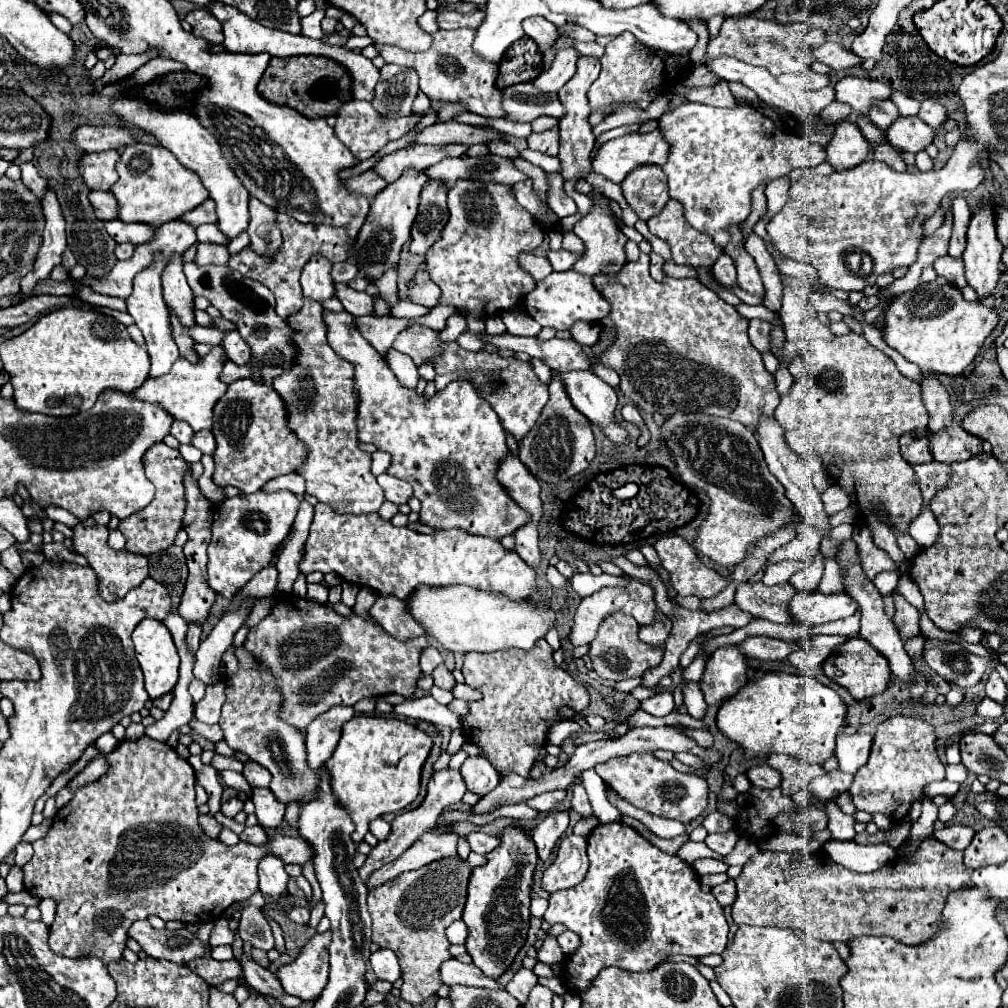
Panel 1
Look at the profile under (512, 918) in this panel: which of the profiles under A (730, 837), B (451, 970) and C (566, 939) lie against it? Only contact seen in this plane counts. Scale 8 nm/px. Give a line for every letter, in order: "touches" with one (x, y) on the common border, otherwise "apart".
A: apart
B: touches (483, 972)
C: apart

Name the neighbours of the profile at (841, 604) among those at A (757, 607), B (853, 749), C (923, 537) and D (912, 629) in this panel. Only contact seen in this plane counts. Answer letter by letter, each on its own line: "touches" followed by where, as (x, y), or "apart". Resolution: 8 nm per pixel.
A: touches (788, 608)
B: apart
C: apart
D: apart

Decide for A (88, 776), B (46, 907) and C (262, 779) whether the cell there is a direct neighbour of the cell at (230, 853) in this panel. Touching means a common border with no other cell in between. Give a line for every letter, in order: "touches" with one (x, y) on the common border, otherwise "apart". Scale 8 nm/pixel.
A: touches (99, 777)
B: touches (56, 907)
C: apart

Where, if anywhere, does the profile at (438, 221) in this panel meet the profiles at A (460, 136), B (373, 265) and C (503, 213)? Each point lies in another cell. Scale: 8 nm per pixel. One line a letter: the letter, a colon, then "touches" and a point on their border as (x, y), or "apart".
A: apart
B: touches (417, 211)
C: touches (445, 225)

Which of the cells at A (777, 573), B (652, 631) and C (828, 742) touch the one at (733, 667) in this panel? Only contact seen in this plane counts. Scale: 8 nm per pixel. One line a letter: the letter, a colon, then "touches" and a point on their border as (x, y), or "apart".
A: apart
B: apart
C: touches (737, 691)

